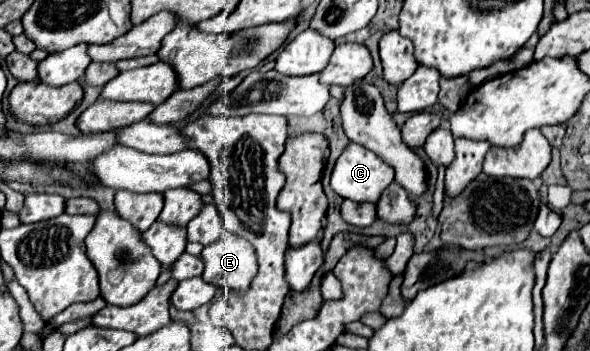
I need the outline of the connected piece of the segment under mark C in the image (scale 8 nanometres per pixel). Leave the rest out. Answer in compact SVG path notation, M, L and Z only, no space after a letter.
M349 144L345 148L345 152L339 156L335 170L331 174L331 188L341 196L341 198L349 198L353 202L373 202L377 204L383 190L393 182L393 168L389 164L385 164L377 154L373 154L371 150L359 146L359 144Z

